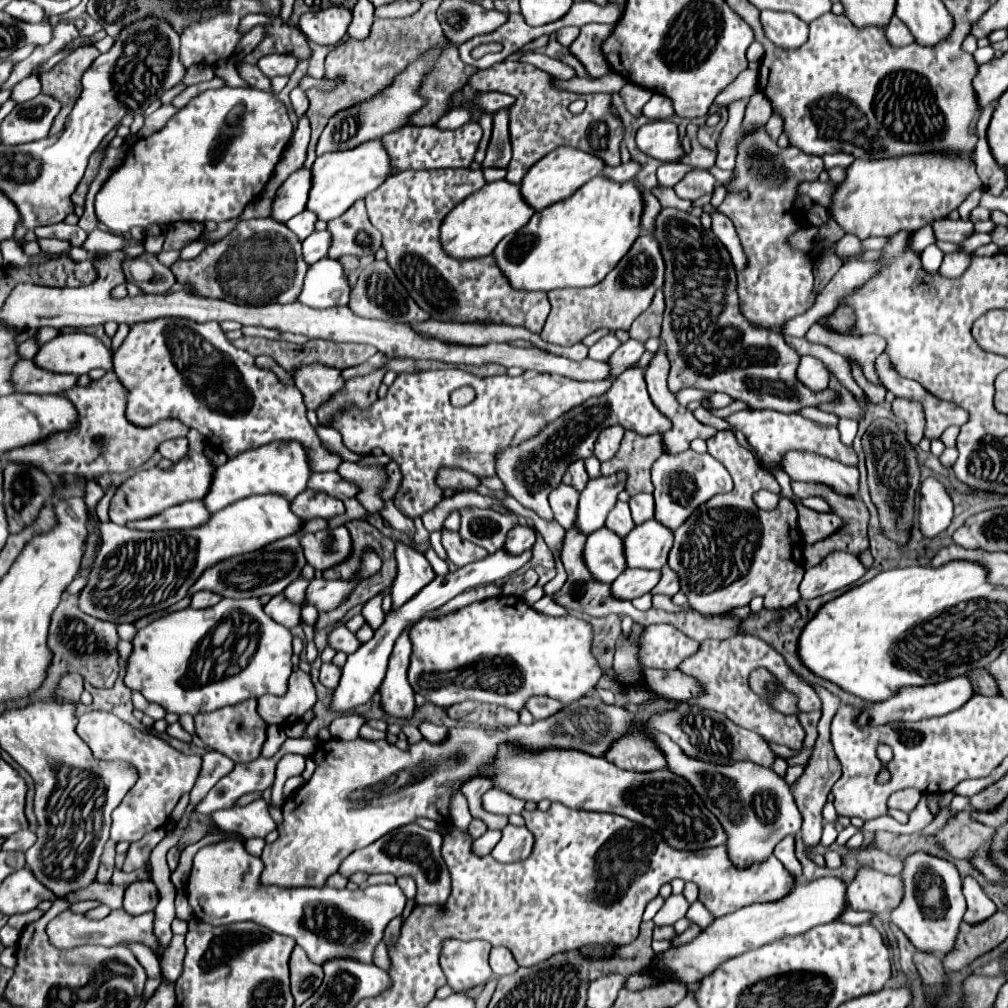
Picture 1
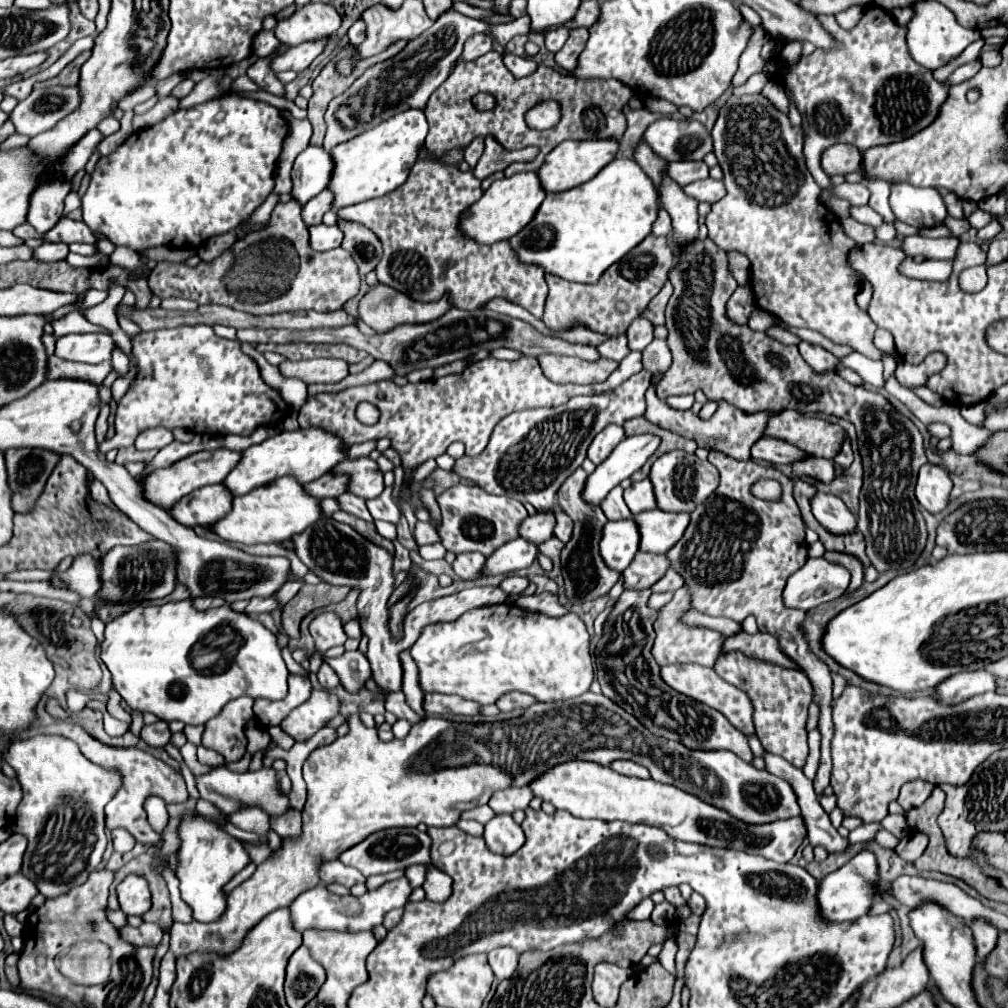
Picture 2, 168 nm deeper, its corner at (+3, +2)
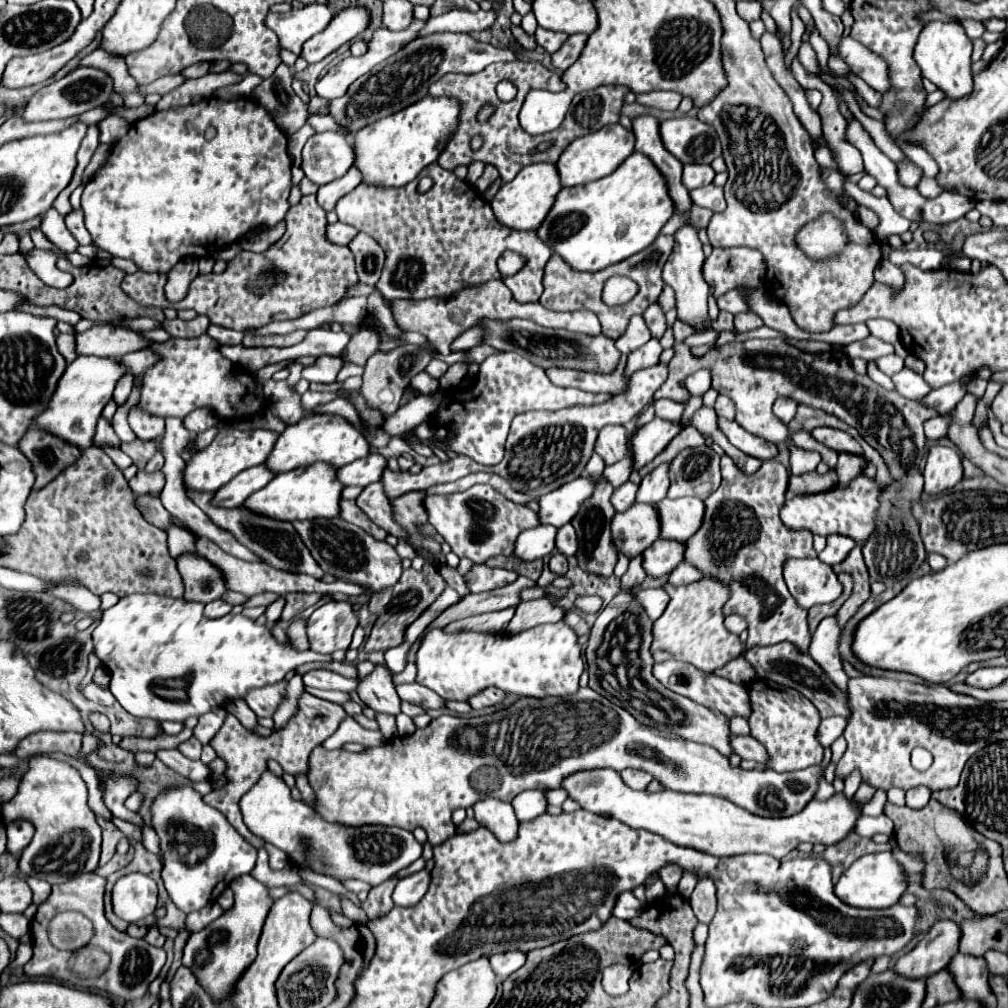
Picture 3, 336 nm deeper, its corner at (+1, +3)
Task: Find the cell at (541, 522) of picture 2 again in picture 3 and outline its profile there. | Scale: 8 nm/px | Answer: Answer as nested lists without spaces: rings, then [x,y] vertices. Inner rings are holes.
[[[582,475],[568,485],[544,495],[540,499],[540,523],[562,527],[572,521],[578,513],[580,505],[592,497],[596,485],[596,477]]]

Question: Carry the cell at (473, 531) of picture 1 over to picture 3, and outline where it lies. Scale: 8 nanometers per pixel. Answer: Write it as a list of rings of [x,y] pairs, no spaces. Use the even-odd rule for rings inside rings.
[[[474,485],[464,493],[452,495],[424,495],[422,505],[428,513],[428,523],[446,539],[452,551],[462,559],[484,563],[496,555],[512,555],[516,537],[530,527],[540,525],[538,513],[526,505],[506,499],[490,485]]]

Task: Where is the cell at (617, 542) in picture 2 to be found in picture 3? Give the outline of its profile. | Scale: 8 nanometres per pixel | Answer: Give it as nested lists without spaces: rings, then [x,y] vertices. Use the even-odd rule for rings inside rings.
[[[634,503],[624,513],[616,513],[612,519],[614,545],[634,557],[648,549],[660,537],[660,521],[656,521],[656,505]]]

